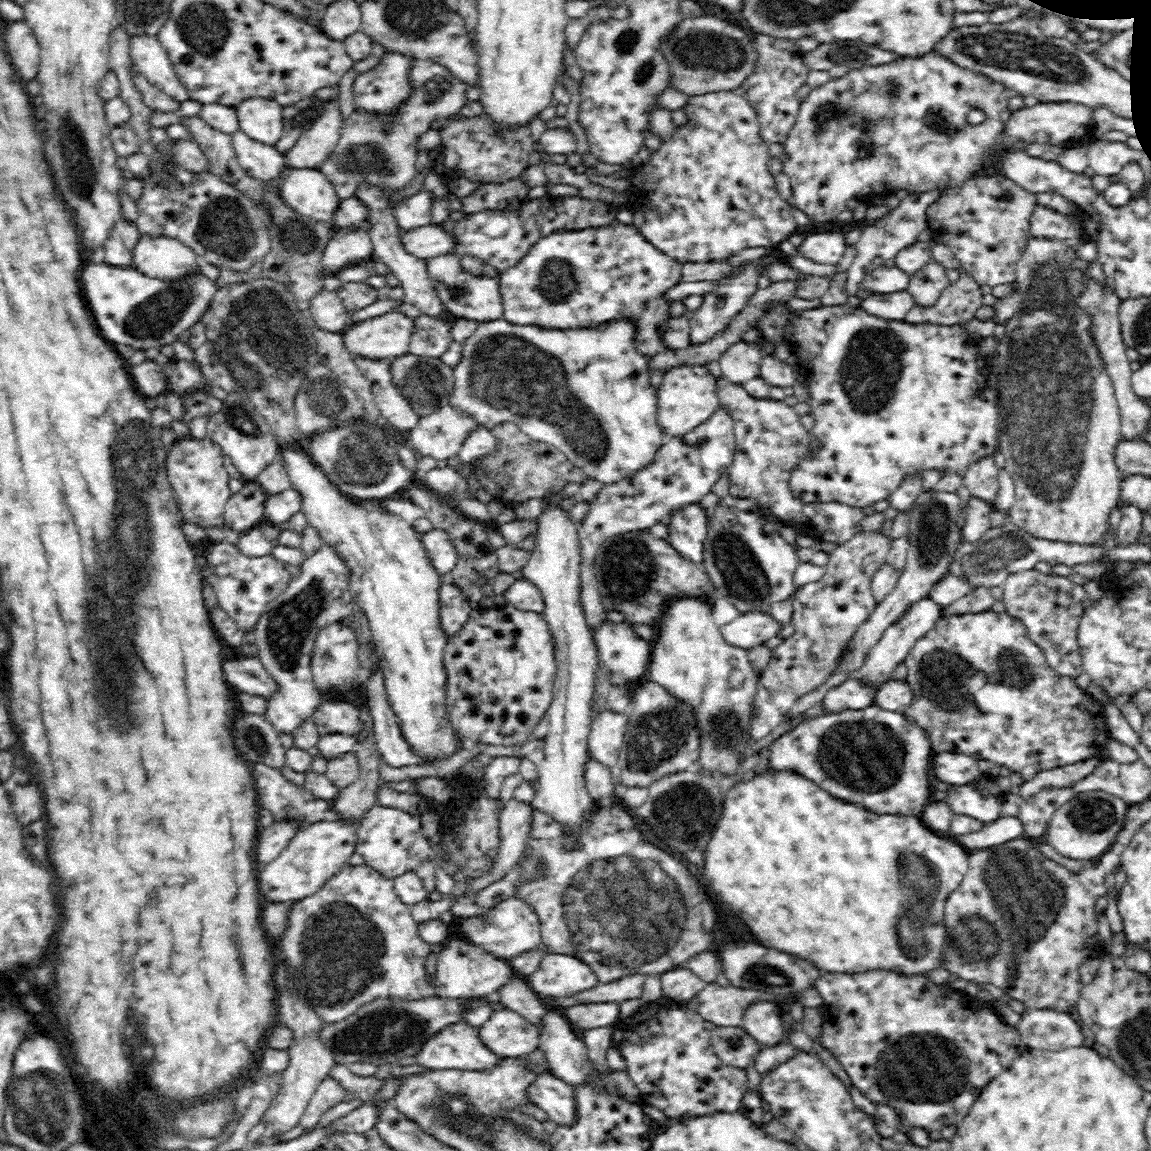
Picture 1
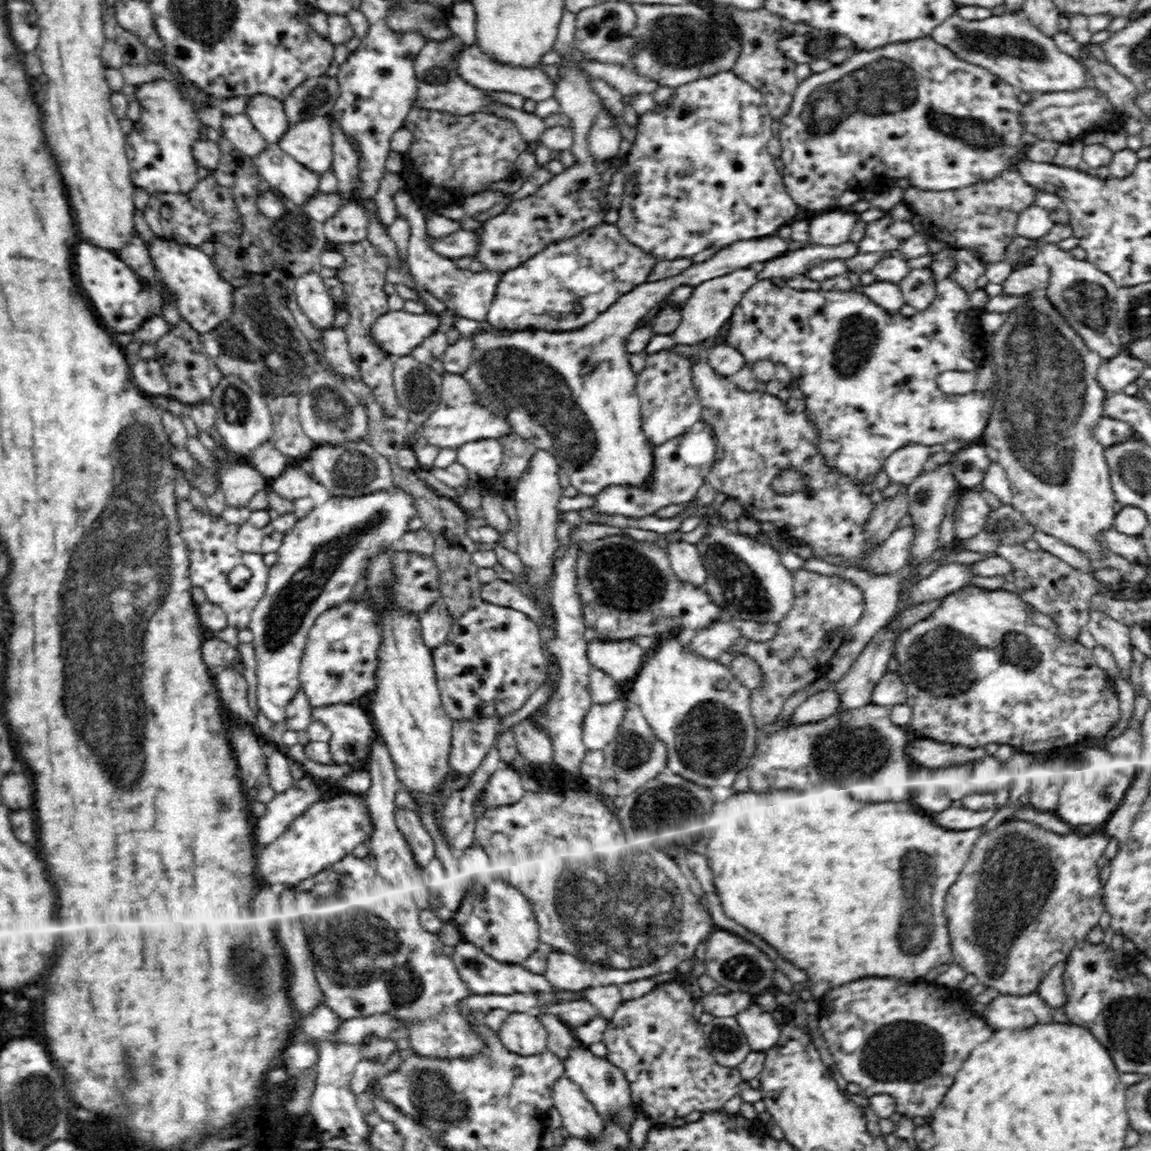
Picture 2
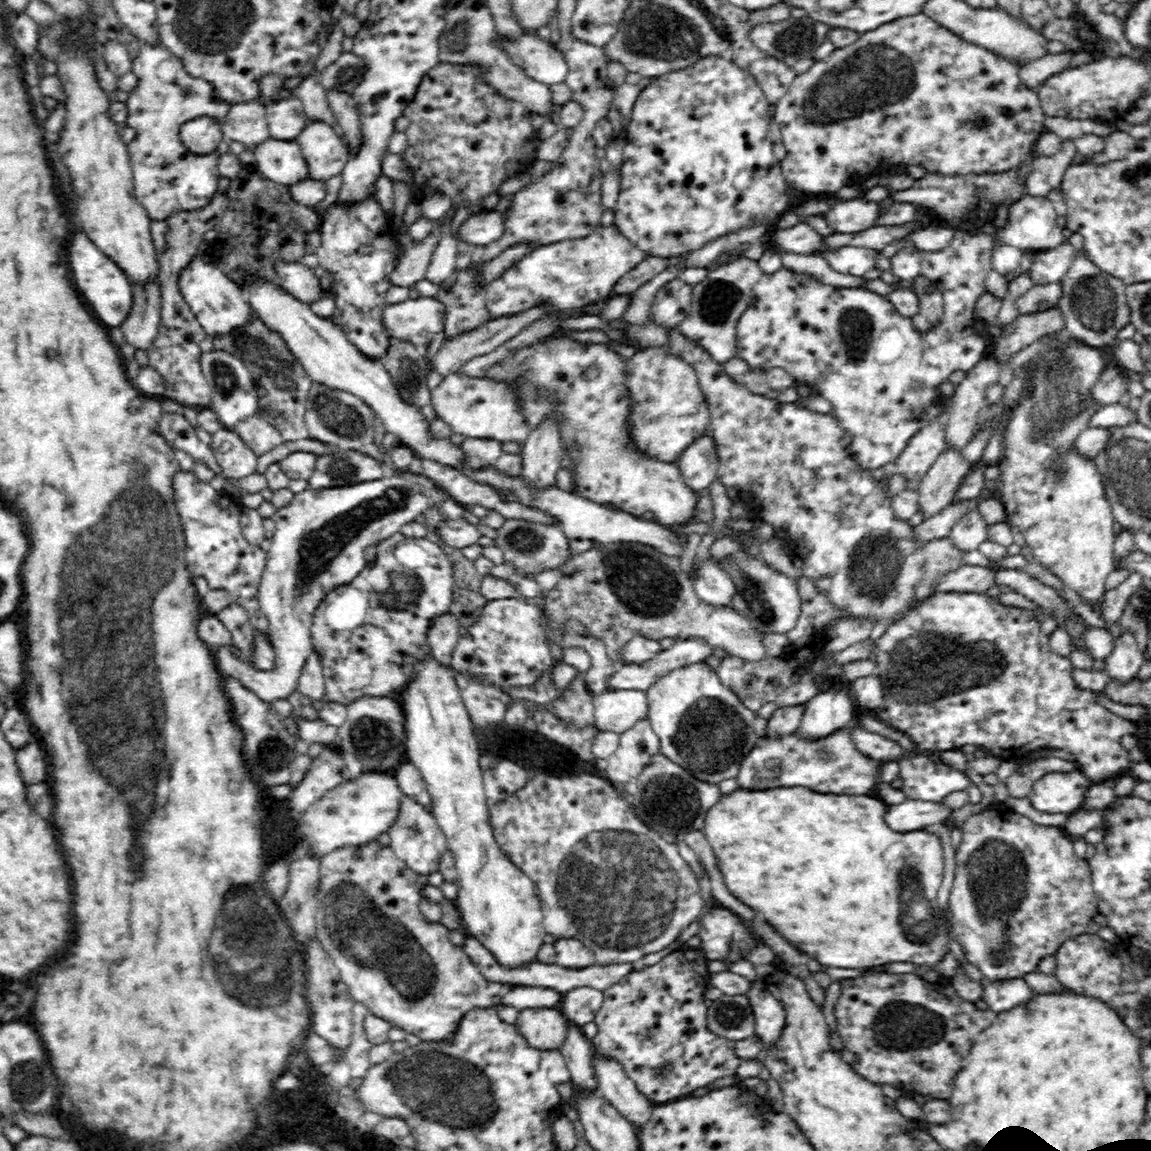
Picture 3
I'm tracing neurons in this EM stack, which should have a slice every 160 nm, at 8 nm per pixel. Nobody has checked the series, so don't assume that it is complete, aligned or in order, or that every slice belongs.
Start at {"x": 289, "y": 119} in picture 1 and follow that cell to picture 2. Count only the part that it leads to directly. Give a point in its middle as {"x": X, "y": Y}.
{"x": 319, "y": 96}

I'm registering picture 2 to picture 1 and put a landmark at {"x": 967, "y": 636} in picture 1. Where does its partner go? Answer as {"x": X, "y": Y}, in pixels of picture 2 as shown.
{"x": 970, "y": 624}

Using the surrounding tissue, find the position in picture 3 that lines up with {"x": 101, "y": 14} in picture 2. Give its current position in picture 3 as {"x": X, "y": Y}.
{"x": 111, "y": 39}

